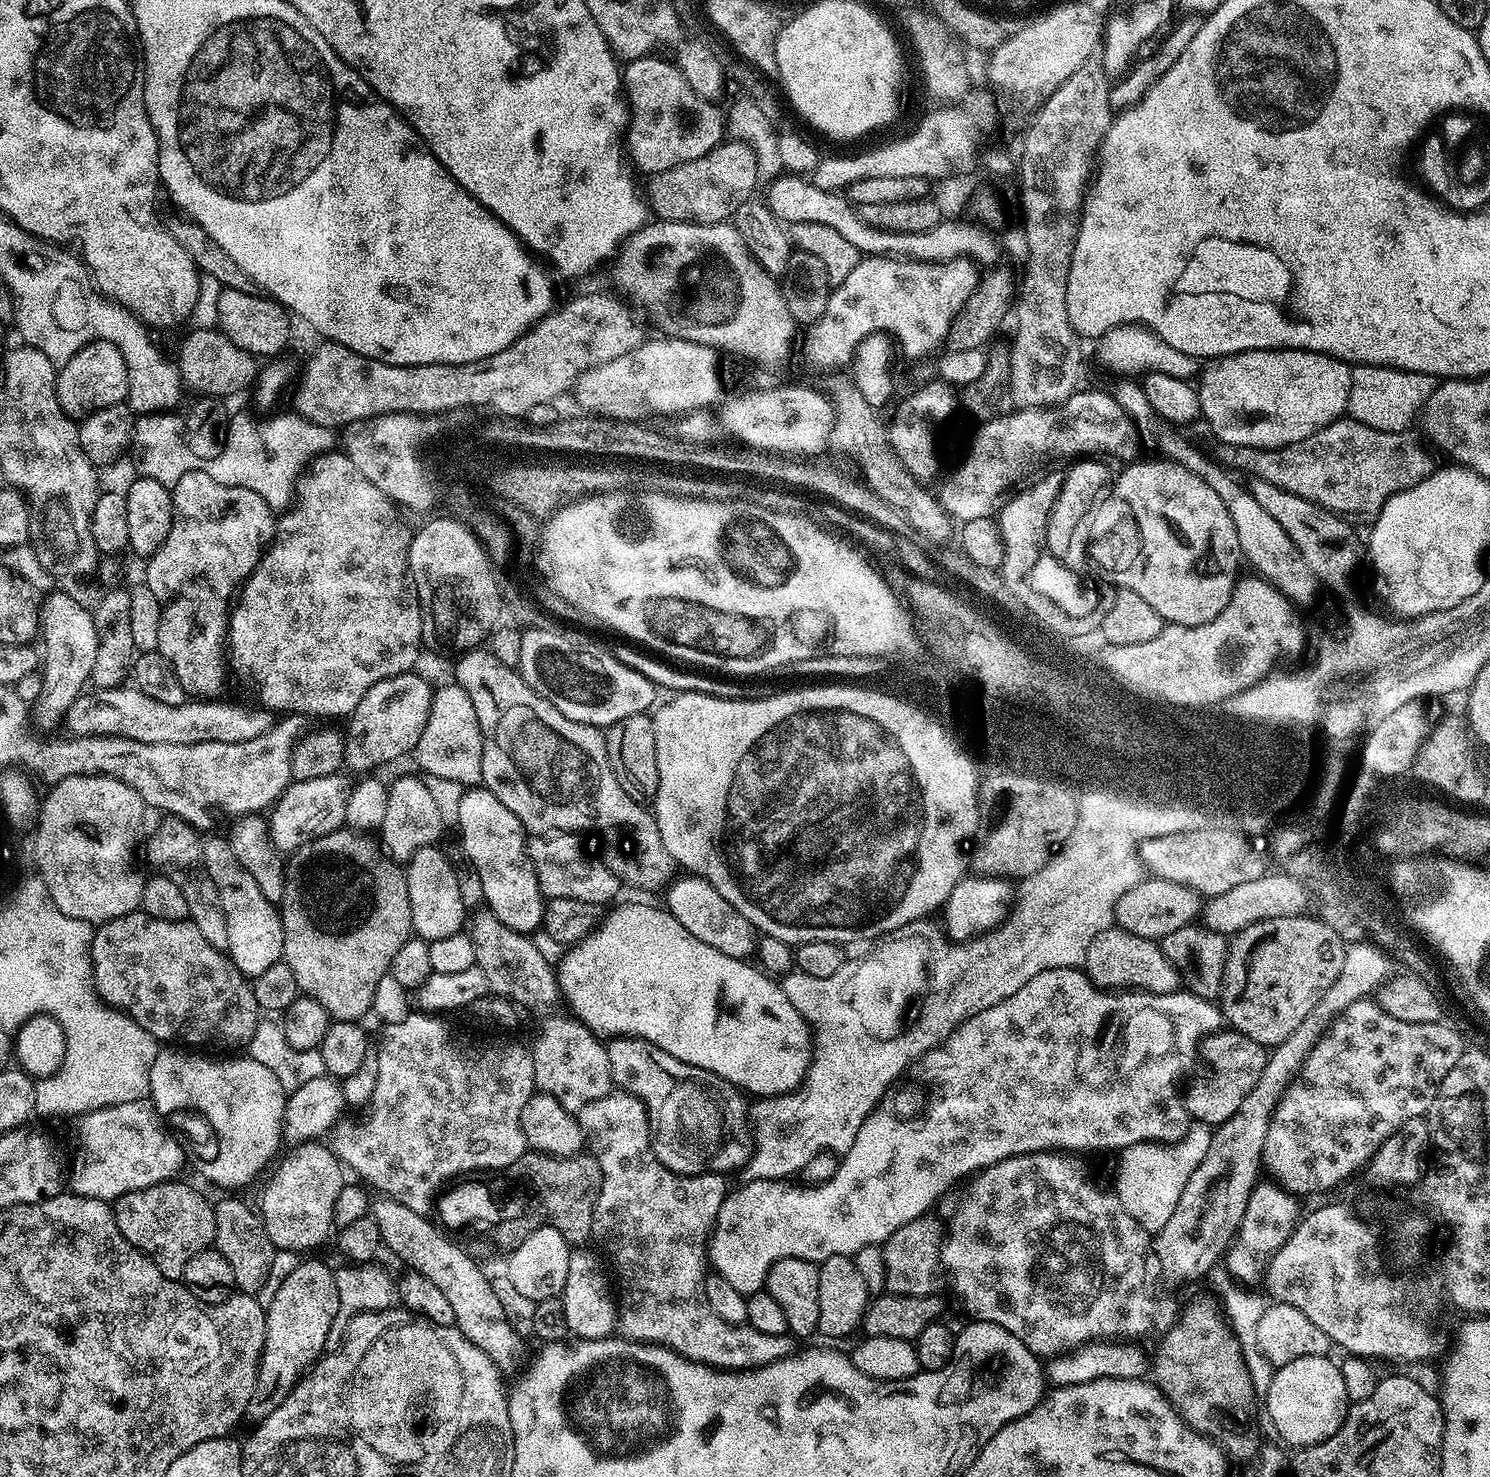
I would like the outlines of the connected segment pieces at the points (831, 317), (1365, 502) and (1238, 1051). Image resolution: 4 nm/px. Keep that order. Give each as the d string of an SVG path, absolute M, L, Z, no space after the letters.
M864 256L858 266L854 266L854 270L846 274L844 281L833 287L826 302L826 314L822 314L822 318L818 318L818 322L814 322L807 329L808 337L804 340L804 348L808 351L809 358L822 368L839 369L836 367L839 366L840 360L836 355L839 352L855 352L857 345L874 332L887 334L898 345L899 351L901 348L912 360L918 359L919 356L928 356L932 351L935 353L941 347L939 344L943 345L947 341L954 318L962 310L966 298L974 294L980 282L981 273L976 272L971 263L975 264L968 258L943 260L940 264L932 264L925 260Z
M1351 418L1330 422L1322 430L1281 448L1215 445L1214 459L1233 473L1245 472L1252 480L1270 482L1284 492L1298 494L1318 506L1345 517L1374 518L1394 494L1418 486L1434 471L1432 456L1412 437L1411 431L1387 432L1374 430Z
M1221 1030L1203 1041L1202 1052L1208 1055L1208 1064L1212 1067L1212 1084L1190 1085L1188 1093L1183 1093L1182 1103L1195 1123L1215 1126L1226 1122L1226 1118L1230 1118L1230 1114L1246 1102L1246 1094L1258 1086L1258 1078L1262 1078L1262 1070L1268 1061L1269 1049L1235 1030Z

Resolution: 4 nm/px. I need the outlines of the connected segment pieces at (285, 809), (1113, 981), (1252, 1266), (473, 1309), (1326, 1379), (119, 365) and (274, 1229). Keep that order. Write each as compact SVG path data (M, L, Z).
M342 772L334 775L319 774L305 777L301 781L292 781L288 785L268 820L276 848L282 852L293 852L312 840L339 831L345 825L354 782L344 775Z
M1115 926L1102 930L1102 934L1098 934L1094 942L1090 942L1090 950L1086 950L1082 971L1089 982L1101 990L1170 994L1177 991L1182 984L1176 968L1164 957L1157 941L1138 938L1138 934L1130 934Z
M1274 1182L1257 1183L1253 1188L1250 1198L1246 1202L1246 1214L1240 1223L1240 1231L1236 1233L1231 1248L1226 1253L1226 1265L1237 1276L1237 1281L1252 1280L1261 1275L1266 1261L1271 1258L1280 1247L1290 1238L1290 1234L1298 1223L1298 1212L1296 1216L1297 1197L1292 1193L1284 1191Z
M380 1198L377 1201L377 1204L375 1201L371 1205L370 1215L372 1221L378 1226L378 1234L383 1247L389 1248L405 1264L403 1266L405 1269L422 1274L422 1278L430 1278L430 1282L434 1282L434 1286L438 1286L438 1291L446 1297L447 1301L450 1302L451 1309L454 1310L454 1327L461 1336L474 1342L474 1346L478 1346L478 1350L482 1350L482 1354L490 1357L497 1368L507 1370L507 1368L514 1367L524 1352L524 1344L520 1341L515 1326L508 1321L508 1316L504 1313L504 1304L500 1301L499 1294L492 1289L487 1274L476 1265L475 1258L470 1253L463 1252L450 1237L443 1236L443 1234L448 1234L441 1231L435 1223L432 1225L428 1216L423 1216L408 1209L407 1206L402 1206L402 1202L397 1200Z
M1331 1355L1298 1357L1286 1365L1277 1367L1272 1381L1266 1389L1268 1396L1268 1416L1272 1419L1272 1428L1285 1440L1285 1445L1293 1444L1293 1449L1308 1448L1312 1444L1330 1438L1344 1424L1348 1416L1350 1401L1346 1394L1346 1385L1342 1383L1339 1363Z
M95 340L85 347L88 352L78 350L78 354L74 354L74 358L70 358L59 369L56 377L56 397L60 409L71 418L80 418L96 408L123 401L128 394L126 362L116 347L101 340Z
M300 1142L296 1148L280 1165L275 1165L276 1173L268 1180L264 1193L260 1196L258 1215L264 1224L266 1234L270 1238L273 1248L286 1252L304 1254L307 1248L316 1248L328 1235L333 1235L334 1201L344 1189L346 1183L346 1169L337 1158L331 1147L324 1142Z

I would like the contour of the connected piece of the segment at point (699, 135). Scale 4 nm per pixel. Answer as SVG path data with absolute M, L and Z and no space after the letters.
M649 54L637 60L627 61L622 68L622 92L630 105L630 123L626 128L628 148L632 151L632 164L640 172L655 174L682 166L702 157L708 151L718 147L726 136L726 116L723 111L716 109L713 101L700 97L690 88L690 83L664 83L663 55Z

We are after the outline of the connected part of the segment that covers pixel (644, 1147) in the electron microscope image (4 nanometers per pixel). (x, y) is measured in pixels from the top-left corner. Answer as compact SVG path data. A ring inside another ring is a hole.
M613 1090L601 1100L590 1102L579 1113L578 1119L581 1128L584 1129L584 1142L587 1151L597 1160L601 1167L601 1188L597 1196L597 1204L594 1206L593 1226L591 1239L600 1243L599 1251L612 1263L611 1271L614 1273L614 1280L620 1283L618 1288L618 1328L627 1339L642 1340L654 1344L663 1344L665 1348L673 1348L680 1356L687 1360L694 1360L697 1364L709 1364L712 1368L723 1368L725 1370L739 1370L741 1368L761 1368L763 1364L769 1364L775 1360L781 1360L784 1356L791 1356L797 1351L797 1337L785 1334L780 1330L761 1330L755 1326L741 1326L724 1321L711 1309L704 1293L704 1277L706 1275L706 1261L708 1260L708 1241L712 1230L716 1226L718 1210L722 1206L725 1196L728 1195L729 1185L724 1185L725 1177L719 1172L703 1172L700 1176L680 1176L677 1172L672 1172L669 1168L663 1168L656 1161L656 1155L652 1149L652 1137L648 1134L648 1112L644 1108L643 1102L637 1096L631 1096L629 1092L623 1090Z

